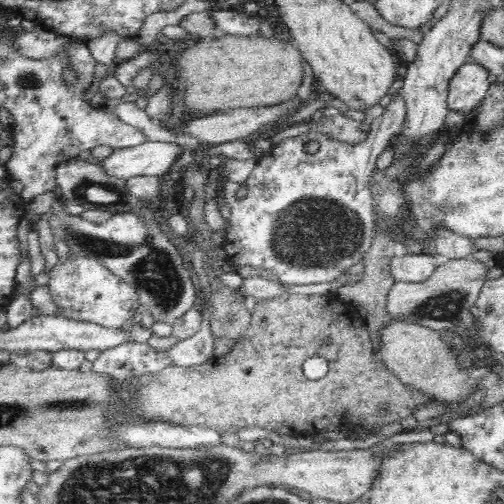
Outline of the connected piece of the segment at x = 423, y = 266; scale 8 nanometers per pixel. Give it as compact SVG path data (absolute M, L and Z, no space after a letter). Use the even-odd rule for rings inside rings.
M416 253L393 256L390 259L390 272L395 282L422 282L432 276L441 259L435 253Z

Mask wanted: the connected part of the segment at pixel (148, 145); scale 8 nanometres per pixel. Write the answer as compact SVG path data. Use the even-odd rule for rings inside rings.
M144 142L134 148L124 148L115 150L108 158L100 161L108 173L112 177L132 178L136 176L166 176L170 172L170 168L176 164L176 160L180 158L184 150L179 144L170 142Z

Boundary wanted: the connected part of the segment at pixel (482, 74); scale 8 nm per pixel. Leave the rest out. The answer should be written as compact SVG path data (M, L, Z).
M468 62L460 66L449 82L447 101L450 110L475 113L491 86L488 71L478 63Z

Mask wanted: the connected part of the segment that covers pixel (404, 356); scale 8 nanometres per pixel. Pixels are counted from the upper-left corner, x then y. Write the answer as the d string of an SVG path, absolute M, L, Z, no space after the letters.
M391 317L390 322L380 330L379 357L387 368L402 382L429 394L443 405L461 404L481 389L480 382L472 380L460 369L451 348L441 339L440 332L431 330L418 322Z

